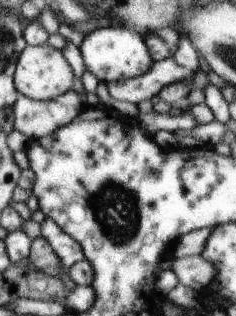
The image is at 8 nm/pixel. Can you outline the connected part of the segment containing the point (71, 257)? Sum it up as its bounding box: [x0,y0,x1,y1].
[42,218,86,271]

